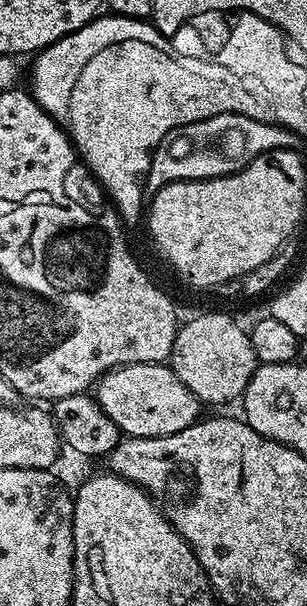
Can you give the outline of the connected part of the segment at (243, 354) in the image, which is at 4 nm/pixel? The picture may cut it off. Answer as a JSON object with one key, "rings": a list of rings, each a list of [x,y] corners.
{"rings":[[[205,312],[180,325],[168,363],[173,372],[201,400],[202,405],[225,404],[245,395],[247,382],[259,366],[248,331],[225,312]]]}

